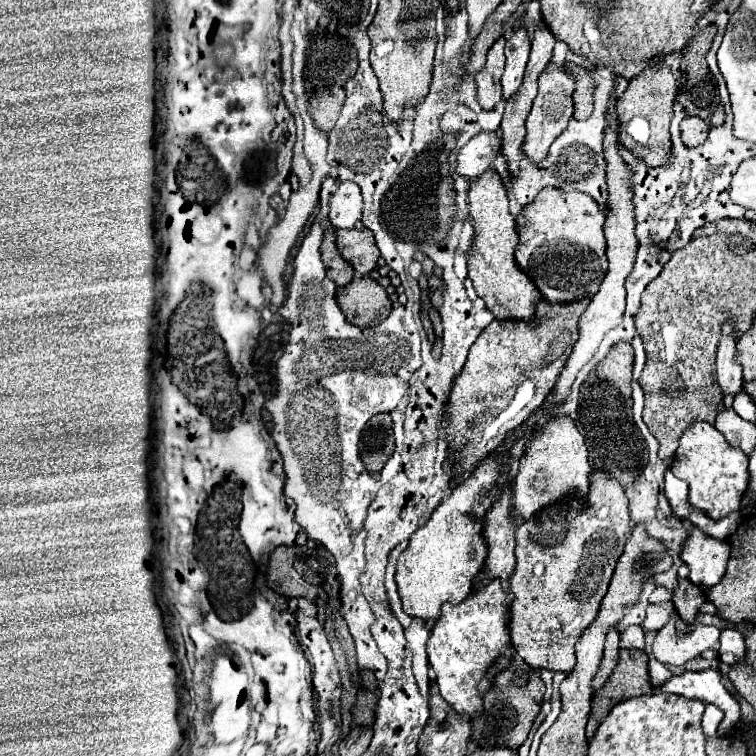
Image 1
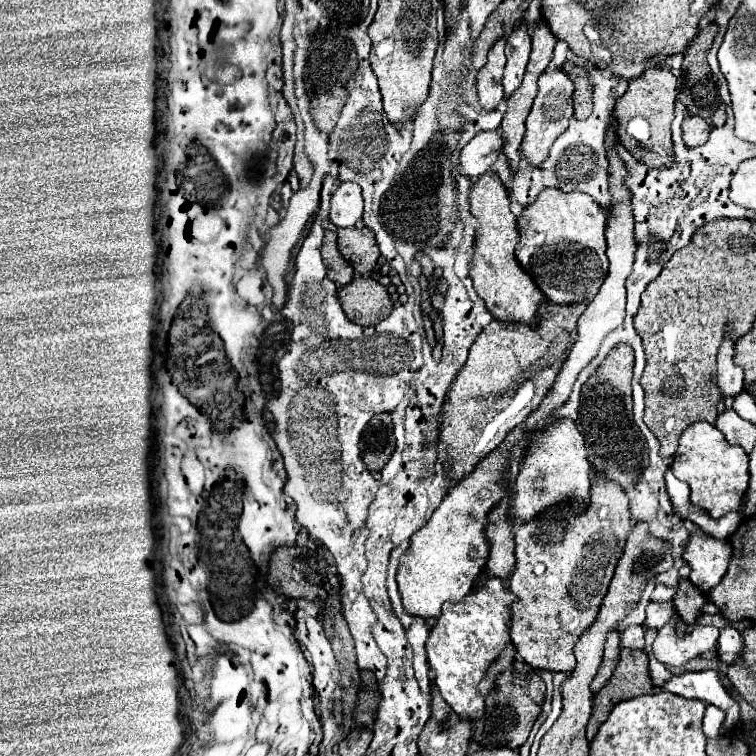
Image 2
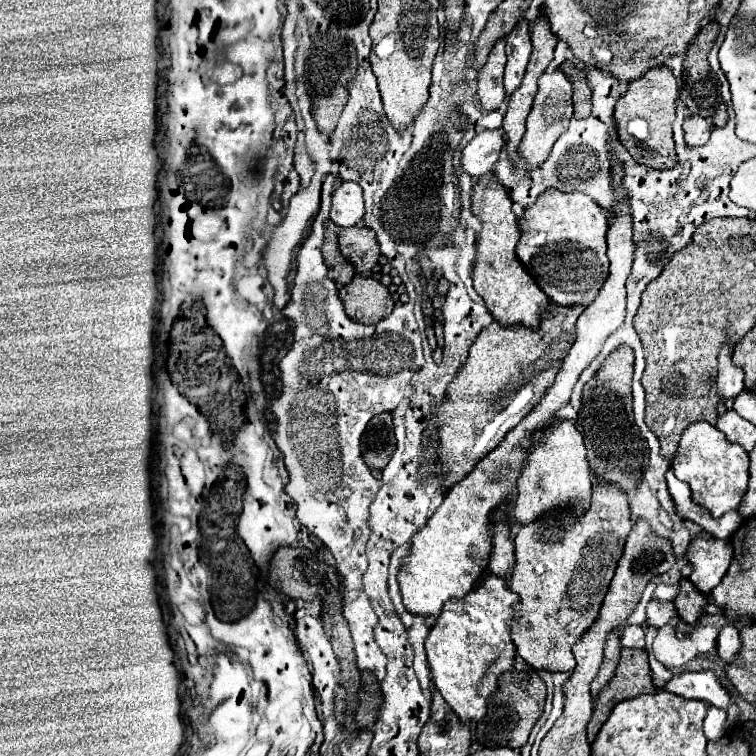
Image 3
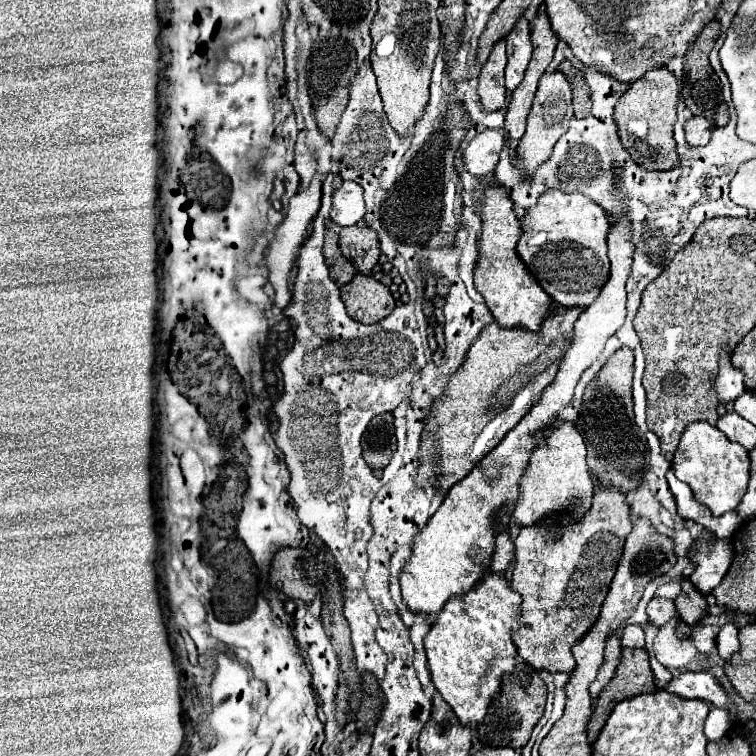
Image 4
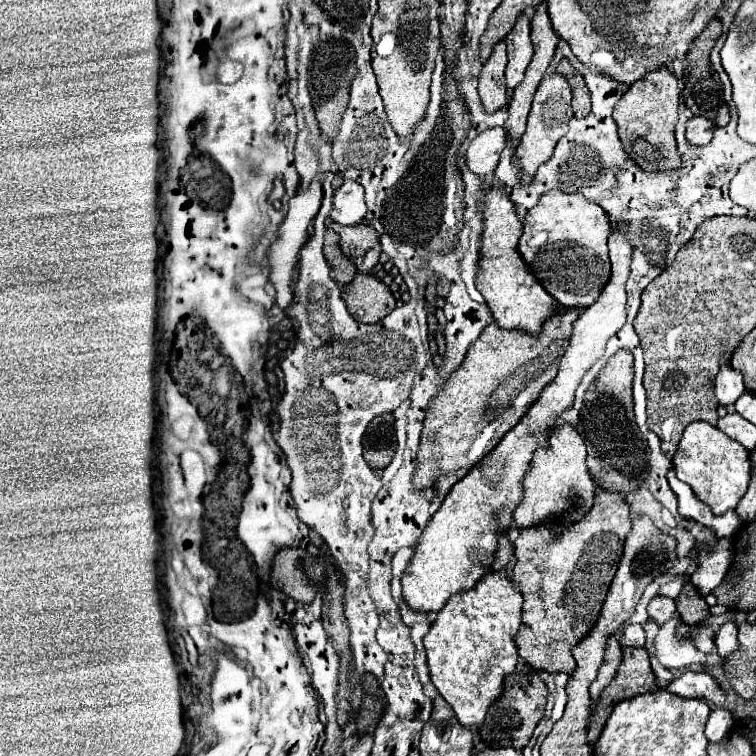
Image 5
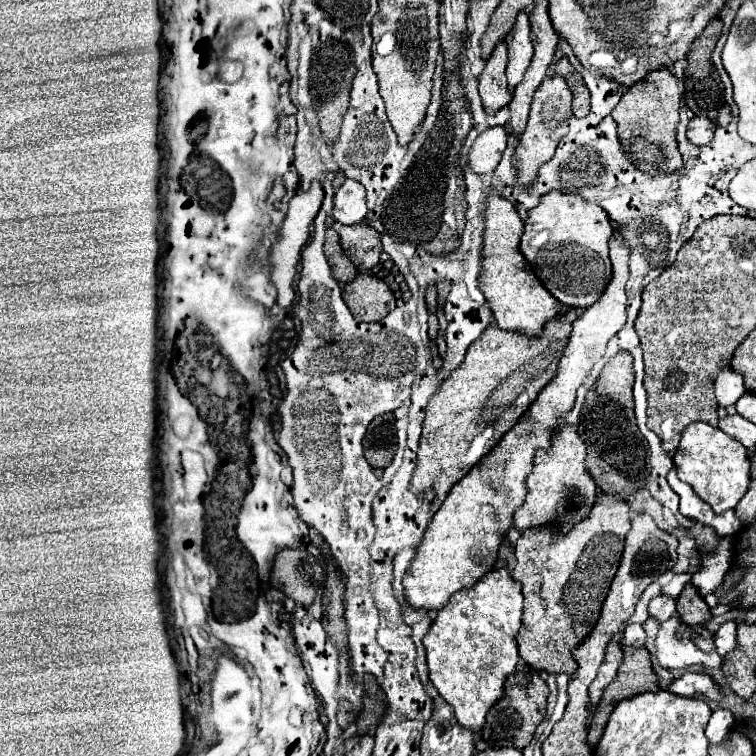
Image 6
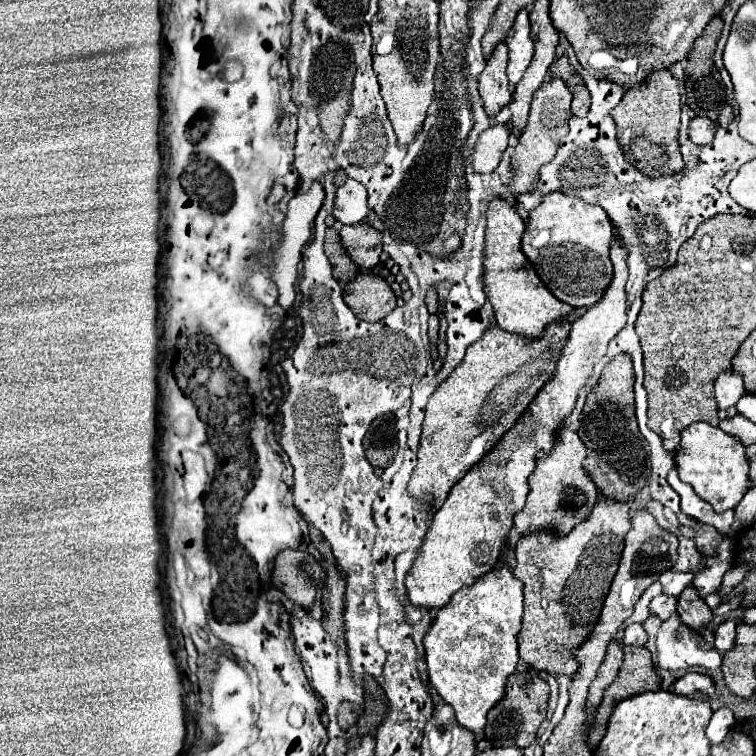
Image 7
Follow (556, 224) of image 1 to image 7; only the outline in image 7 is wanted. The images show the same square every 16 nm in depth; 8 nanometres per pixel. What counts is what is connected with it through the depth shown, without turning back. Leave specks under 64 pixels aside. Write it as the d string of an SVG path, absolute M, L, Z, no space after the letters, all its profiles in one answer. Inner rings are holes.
M550 192L528 216L522 250L536 268L540 280L558 300L574 304L576 308L592 308L600 302L614 276L610 262L612 240L614 226L600 206L584 204L576 196L562 192Z

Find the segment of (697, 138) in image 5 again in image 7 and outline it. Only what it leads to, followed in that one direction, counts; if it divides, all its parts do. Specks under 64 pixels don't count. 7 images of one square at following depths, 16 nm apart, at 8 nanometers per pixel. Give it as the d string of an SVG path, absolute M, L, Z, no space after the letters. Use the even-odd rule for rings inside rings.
M698 116L698 118L690 120L688 136L690 136L690 140L692 140L694 144L704 146L704 144L710 144L710 142L714 140L716 130L718 130L718 124L716 124L716 122L712 122L710 118L700 118L700 116Z

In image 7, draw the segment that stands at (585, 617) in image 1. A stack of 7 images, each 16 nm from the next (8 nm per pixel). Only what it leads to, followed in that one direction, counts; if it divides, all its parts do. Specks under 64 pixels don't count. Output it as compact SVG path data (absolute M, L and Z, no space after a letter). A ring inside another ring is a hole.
M600 498L590 518L576 524L576 528L568 536L556 534L528 534L518 540L516 546L516 566L514 576L524 582L524 616L522 630L518 634L518 650L520 658L536 670L544 670L548 674L576 674L580 662L574 654L592 634L600 612L602 602L608 594L610 582L616 574L620 552L624 546L624 536L630 528L630 510L628 504L616 504L614 500Z

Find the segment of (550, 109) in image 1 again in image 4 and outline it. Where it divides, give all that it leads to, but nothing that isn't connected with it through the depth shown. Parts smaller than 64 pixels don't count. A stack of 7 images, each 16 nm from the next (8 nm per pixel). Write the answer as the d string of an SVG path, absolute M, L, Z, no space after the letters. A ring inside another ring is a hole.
M550 72L540 78L540 84L538 84L538 90L534 96L534 104L528 114L526 132L516 148L516 160L524 170L524 178L528 178L542 162L546 162L548 156L552 156L552 148L554 148L556 140L560 136L564 136L564 132L568 132L568 120L572 118L570 102L572 102L572 88L570 88L568 80L564 78L564 74Z

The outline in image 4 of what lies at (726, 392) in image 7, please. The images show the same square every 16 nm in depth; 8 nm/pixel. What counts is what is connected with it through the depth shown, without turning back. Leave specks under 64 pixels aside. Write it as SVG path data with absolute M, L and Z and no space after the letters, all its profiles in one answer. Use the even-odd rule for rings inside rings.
M722 352L720 356L720 372L716 376L716 396L720 404L734 402L744 392L744 374L730 364L730 356Z

